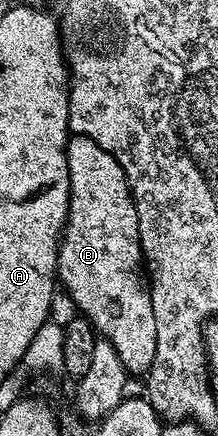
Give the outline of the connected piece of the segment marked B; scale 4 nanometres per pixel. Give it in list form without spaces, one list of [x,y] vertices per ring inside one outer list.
[[[79,134],[73,135],[67,141],[66,159],[68,160],[68,180],[70,181],[70,203],[68,204],[68,212],[66,213],[66,225],[62,240],[58,243],[57,281],[60,283],[61,289],[65,293],[70,294],[77,306],[77,313],[81,317],[87,318],[94,325],[95,331],[105,341],[110,342],[112,348],[116,348],[116,356],[120,356],[127,375],[145,376],[152,368],[152,360],[156,360],[156,316],[152,316],[152,300],[150,299],[148,278],[144,273],[144,259],[142,256],[142,245],[140,244],[140,232],[138,231],[138,217],[136,216],[136,208],[134,207],[134,198],[130,194],[130,185],[124,176],[124,168],[120,168],[116,156],[104,152],[104,148],[100,148],[100,144],[96,144],[96,140],[85,138]]]

